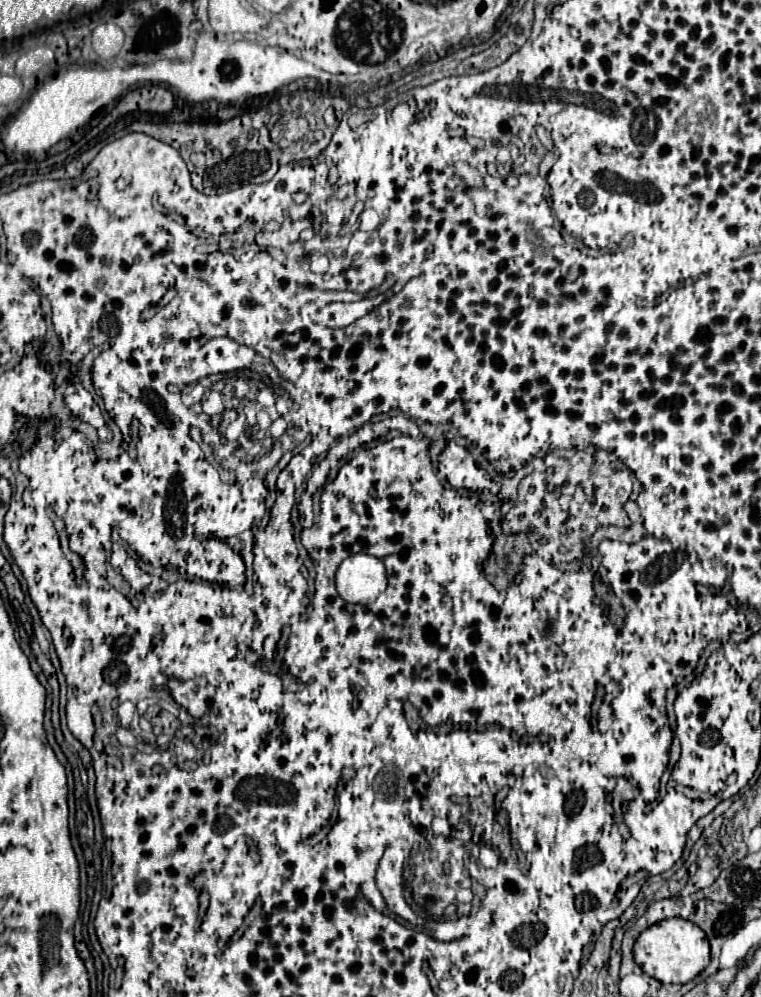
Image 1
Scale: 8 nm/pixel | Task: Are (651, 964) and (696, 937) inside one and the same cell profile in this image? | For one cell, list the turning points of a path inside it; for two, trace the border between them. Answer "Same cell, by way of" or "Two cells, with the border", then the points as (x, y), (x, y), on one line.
Same cell, by way of (676, 954)

